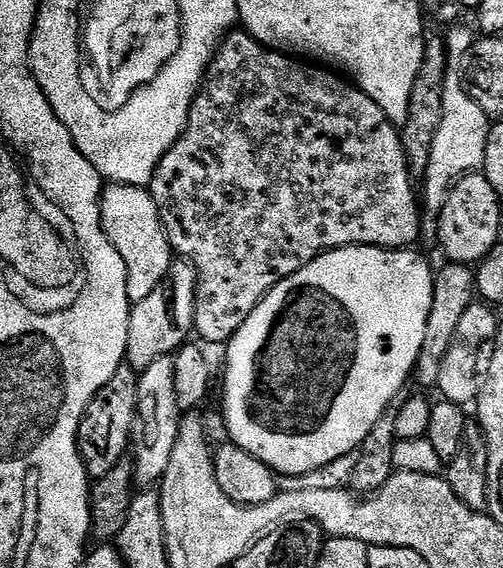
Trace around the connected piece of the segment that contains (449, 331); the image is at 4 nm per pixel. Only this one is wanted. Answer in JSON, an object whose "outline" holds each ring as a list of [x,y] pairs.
{"outline":[[[454,263],[444,264],[443,270],[435,273],[435,290],[433,291],[433,307],[429,307],[429,319],[425,323],[425,340],[421,342],[421,351],[415,364],[414,380],[419,380],[427,389],[434,390],[439,384],[441,363],[445,363],[445,355],[455,341],[457,327],[461,324],[465,311],[476,304],[475,269]]]}

